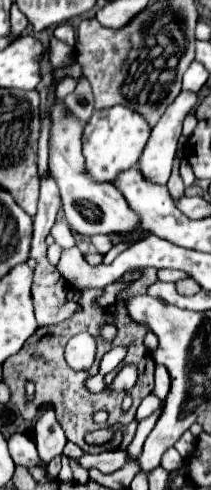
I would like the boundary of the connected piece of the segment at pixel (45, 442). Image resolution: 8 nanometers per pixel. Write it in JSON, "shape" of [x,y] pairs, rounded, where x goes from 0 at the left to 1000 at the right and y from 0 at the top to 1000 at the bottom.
{"shape":[[[246,835],[209,839],[171,855],[171,863],[161,863],[161,904],[171,904],[180,929],[209,945],[237,945],[265,929],[294,924],[294,916],[313,908],[313,892],[303,892],[303,880],[275,867]]]}

